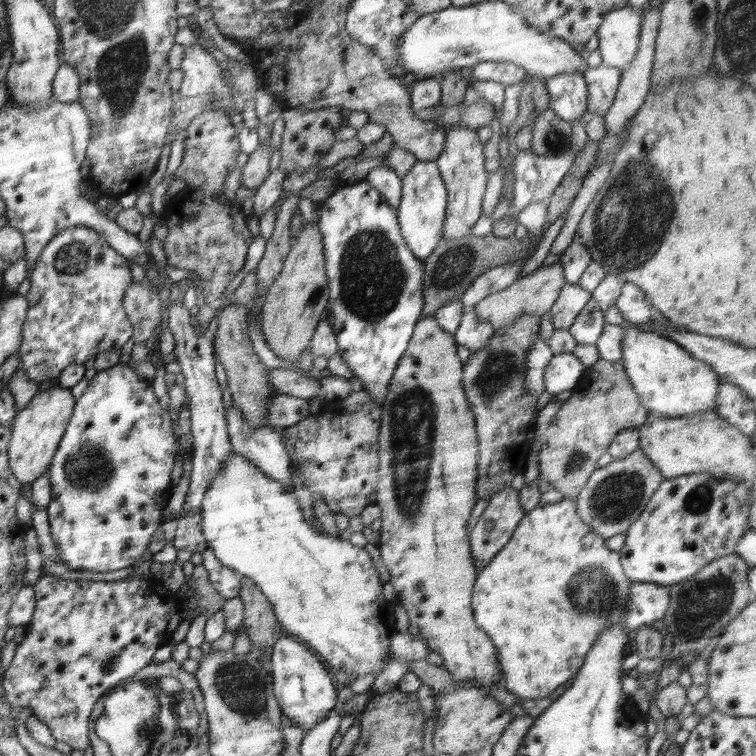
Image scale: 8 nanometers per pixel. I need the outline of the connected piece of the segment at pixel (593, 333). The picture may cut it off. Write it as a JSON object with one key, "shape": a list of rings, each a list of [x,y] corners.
{"shape":[[[590,299],[570,325],[569,331],[577,343],[596,345],[599,336],[602,336],[604,322],[605,311]]]}

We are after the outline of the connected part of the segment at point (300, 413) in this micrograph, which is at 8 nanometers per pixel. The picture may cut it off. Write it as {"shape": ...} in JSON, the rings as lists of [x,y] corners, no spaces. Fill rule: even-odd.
{"shape":[[[274,395],[267,403],[267,425],[275,431],[282,431],[309,415],[309,402],[296,396]]]}

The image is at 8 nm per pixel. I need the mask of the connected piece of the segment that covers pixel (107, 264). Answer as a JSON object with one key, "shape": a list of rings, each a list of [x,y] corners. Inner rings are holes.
{"shape":[[[84,225],[68,227],[60,231],[38,255],[36,265],[30,271],[30,289],[25,295],[29,300],[24,324],[24,342],[18,351],[17,370],[22,370],[28,380],[41,386],[59,378],[61,371],[70,364],[83,364],[108,349],[121,349],[133,335],[133,326],[123,306],[124,294],[132,284],[130,263],[116,252],[94,229]]]}

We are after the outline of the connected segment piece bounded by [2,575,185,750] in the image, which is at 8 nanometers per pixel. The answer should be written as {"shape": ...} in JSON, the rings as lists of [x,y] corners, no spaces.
{"shape":[[[44,575],[40,576],[31,587],[38,588],[38,612],[33,612],[34,624],[27,625],[25,637],[18,643],[10,668],[4,674],[5,679],[2,680],[2,686],[4,686],[4,691],[6,696],[8,696],[7,702],[10,707],[30,708],[32,715],[36,715],[40,721],[50,728],[55,739],[69,744],[73,749],[85,750],[88,746],[91,746],[89,718],[94,710],[96,701],[112,691],[116,686],[127,682],[138,671],[153,662],[152,657],[156,650],[169,641],[173,632],[176,632],[176,628],[183,621],[182,617],[180,617],[180,612],[182,612],[182,607],[184,607],[185,599],[172,589],[166,588],[158,577],[138,579],[132,576],[119,581],[94,581],[87,579],[72,581],[70,579],[62,579],[59,575]]]}

